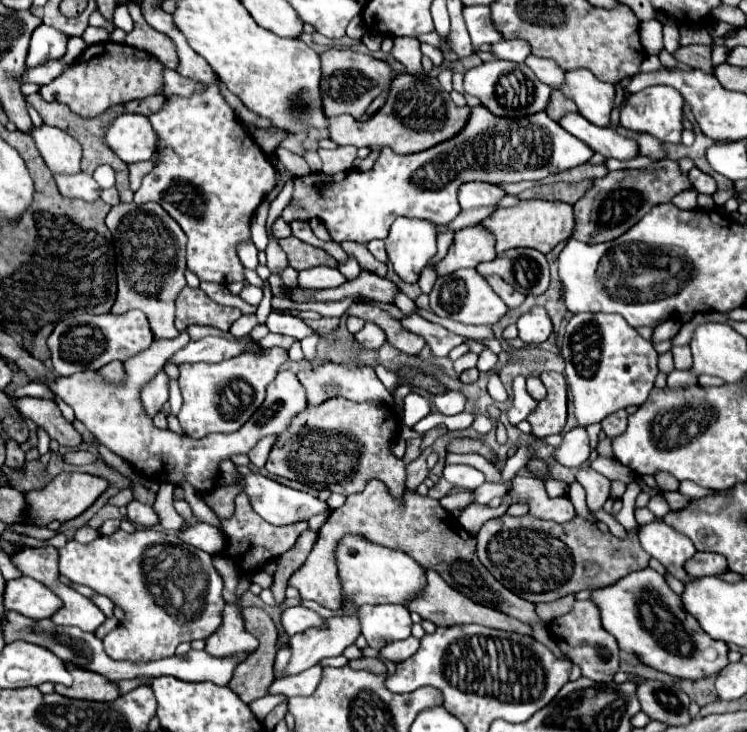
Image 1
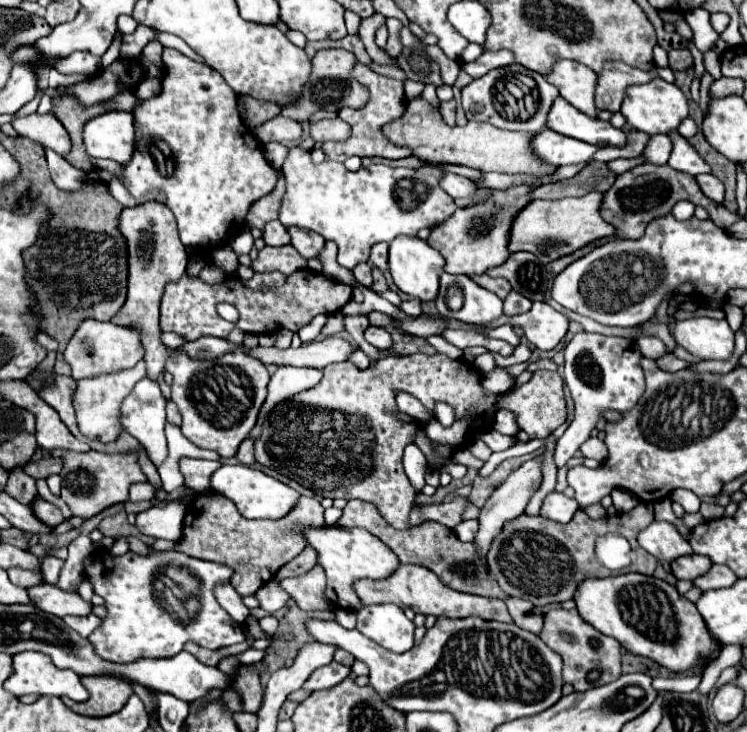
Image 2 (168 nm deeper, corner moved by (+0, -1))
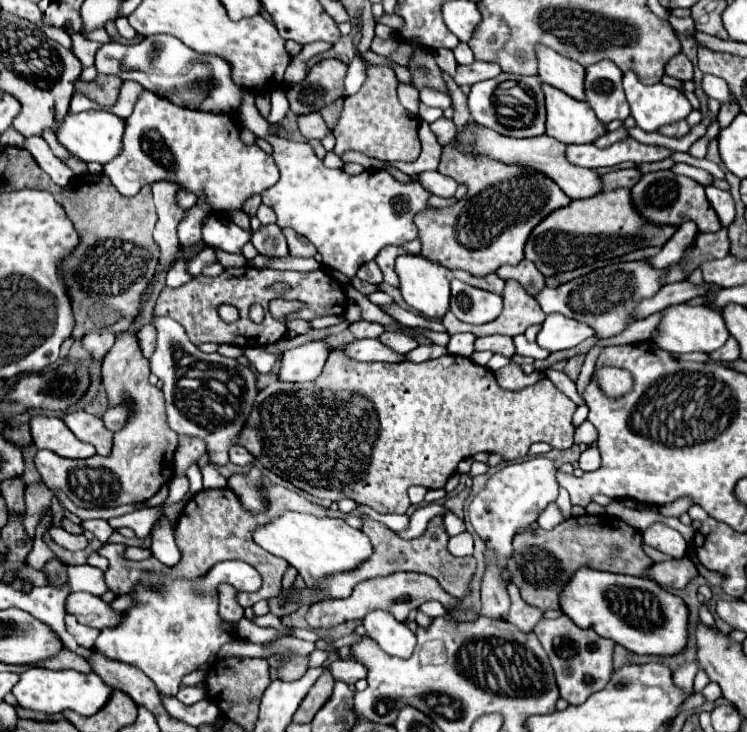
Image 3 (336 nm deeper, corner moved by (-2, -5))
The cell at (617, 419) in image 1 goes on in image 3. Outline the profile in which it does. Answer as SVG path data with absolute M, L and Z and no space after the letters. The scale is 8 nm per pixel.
M585 421L577 431L575 431L575 443L587 443L587 445L593 445L597 441L597 431L593 427L591 421Z

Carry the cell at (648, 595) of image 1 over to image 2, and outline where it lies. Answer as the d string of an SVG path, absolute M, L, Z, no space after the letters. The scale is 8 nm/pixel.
M627 573L627 575L617 575L617 577L605 577L605 579L585 579L577 587L573 599L577 603L577 611L583 621L593 625L603 635L617 639L627 651L641 657L649 657L657 661L659 665L667 667L669 671L675 671L675 673L685 671L691 665L701 663L703 657L711 659L711 655L719 649L719 645L711 639L707 625L703 617L699 615L697 607L689 599L679 595L673 585L657 577L647 577L641 573Z

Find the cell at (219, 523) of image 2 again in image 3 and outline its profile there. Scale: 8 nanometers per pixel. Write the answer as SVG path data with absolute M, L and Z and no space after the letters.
M269 485L267 487L269 495L271 495L271 507L265 513L253 515L247 513L237 495L231 489L203 489L201 493L193 495L193 499L185 505L181 519L177 521L177 529L175 529L175 543L181 551L181 559L175 567L171 567L171 575L183 575L187 579L195 579L205 575L215 563L219 561L227 561L227 559L239 559L249 563L251 567L255 567L263 579L263 585L259 591L255 593L237 593L237 601L241 607L251 607L261 599L269 599L279 595L281 591L281 577L287 571L289 563L285 559L273 557L271 553L267 553L265 549L261 549L255 541L253 541L253 531L257 527L261 527L263 523L269 523L271 519L277 519L279 515L283 515L283 511L299 511L299 513L311 513L315 517L325 517L327 515L327 507L323 503L311 501L295 491L289 491L285 487L279 485Z

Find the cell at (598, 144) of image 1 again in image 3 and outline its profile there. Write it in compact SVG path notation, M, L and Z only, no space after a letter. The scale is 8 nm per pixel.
M545 85L547 101L547 135L563 143L593 143L607 133L605 123L595 119L591 107L583 101L577 101L563 91Z

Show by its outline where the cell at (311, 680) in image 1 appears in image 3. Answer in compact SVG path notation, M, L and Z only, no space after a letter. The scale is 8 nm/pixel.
M337 659L329 665L329 671L333 675L335 681L345 681L347 685L353 685L355 681L367 677L367 669L357 663L357 661L343 661L343 659Z

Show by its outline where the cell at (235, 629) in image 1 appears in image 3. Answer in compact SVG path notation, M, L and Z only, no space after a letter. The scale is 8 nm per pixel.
M223 583L217 587L219 591L219 615L225 621L239 621L243 619L243 607L239 607L239 601L235 599L235 587Z

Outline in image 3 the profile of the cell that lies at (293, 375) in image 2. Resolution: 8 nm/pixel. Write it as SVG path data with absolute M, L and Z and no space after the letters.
M313 341L297 349L285 351L279 369L279 381L285 383L307 383L315 381L327 361L329 347L323 341Z

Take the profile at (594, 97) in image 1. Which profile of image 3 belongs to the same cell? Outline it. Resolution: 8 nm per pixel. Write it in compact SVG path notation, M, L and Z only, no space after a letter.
M543 45L537 47L537 59L539 59L539 77L543 83L571 95L573 99L581 99L581 101L587 99L585 69L579 63Z

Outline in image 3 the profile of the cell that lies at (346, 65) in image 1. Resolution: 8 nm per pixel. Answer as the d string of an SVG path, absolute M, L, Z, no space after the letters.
M323 59L313 65L301 83L287 87L291 111L295 115L307 115L335 103L337 99L345 99L345 73L347 65L339 59Z

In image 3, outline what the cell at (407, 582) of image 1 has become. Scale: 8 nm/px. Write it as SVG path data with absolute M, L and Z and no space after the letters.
M287 511L281 517L273 519L271 523L259 527L259 531L253 533L253 539L259 547L269 551L271 555L283 557L289 565L293 565L307 587L315 591L319 601L325 601L327 597L321 595L319 583L327 579L327 575L343 573L343 571L353 571L359 567L359 563L365 563L373 555L373 545L369 537L343 523L341 519L331 519L331 517L313 517L313 515L303 515L303 513L293 513Z

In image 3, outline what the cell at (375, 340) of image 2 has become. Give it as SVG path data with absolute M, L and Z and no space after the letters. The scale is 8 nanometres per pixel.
M387 329L383 335L379 335L379 341L381 341L385 347L389 347L391 351L401 353L401 355L409 353L411 349L415 349L415 347L419 345L415 337L411 337L411 335L405 333L405 331L399 331L399 329Z

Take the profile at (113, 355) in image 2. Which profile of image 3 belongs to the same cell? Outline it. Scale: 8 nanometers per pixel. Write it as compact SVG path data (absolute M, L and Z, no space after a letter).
M89 333L81 339L83 349L87 349L95 361L103 361L103 357L107 355L107 351L111 351L113 343L115 343L115 335L113 333Z

